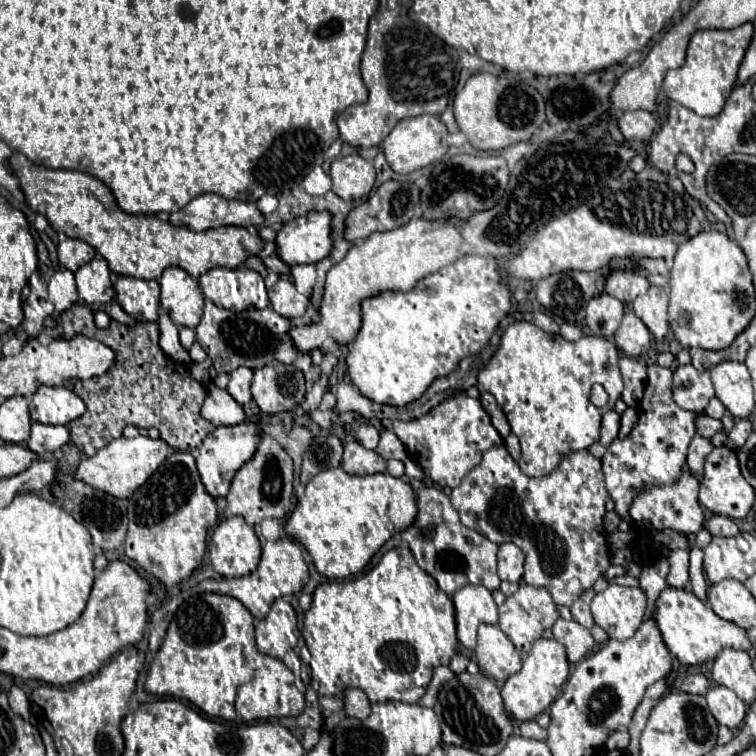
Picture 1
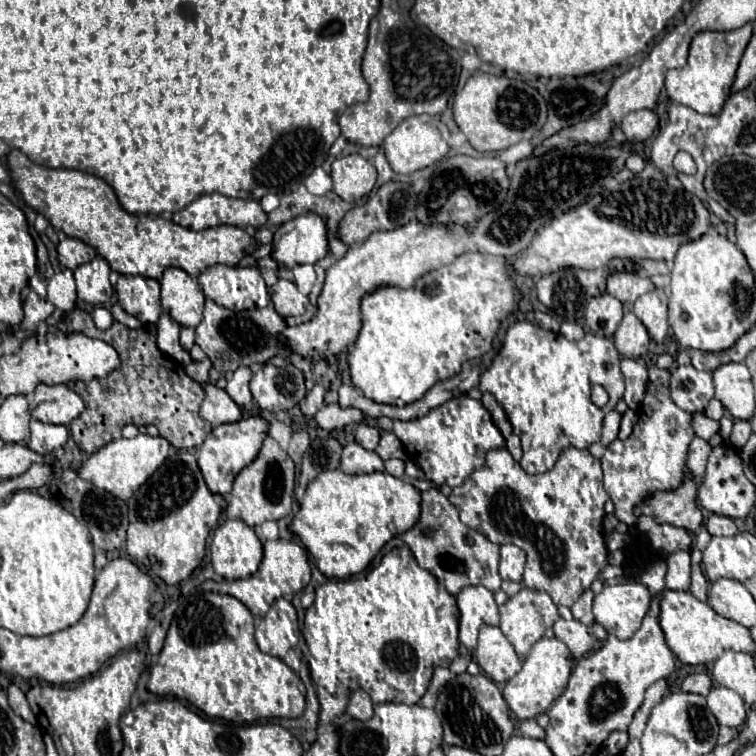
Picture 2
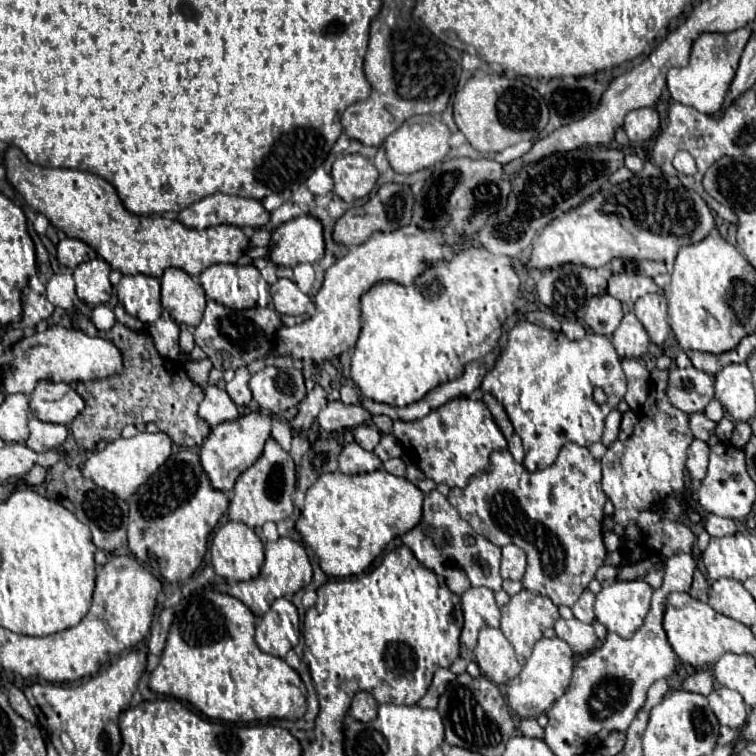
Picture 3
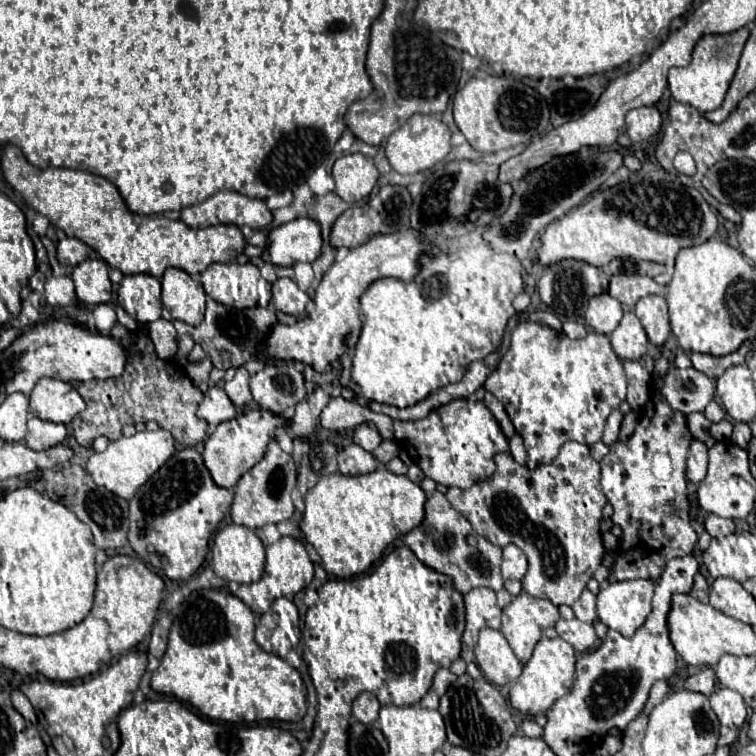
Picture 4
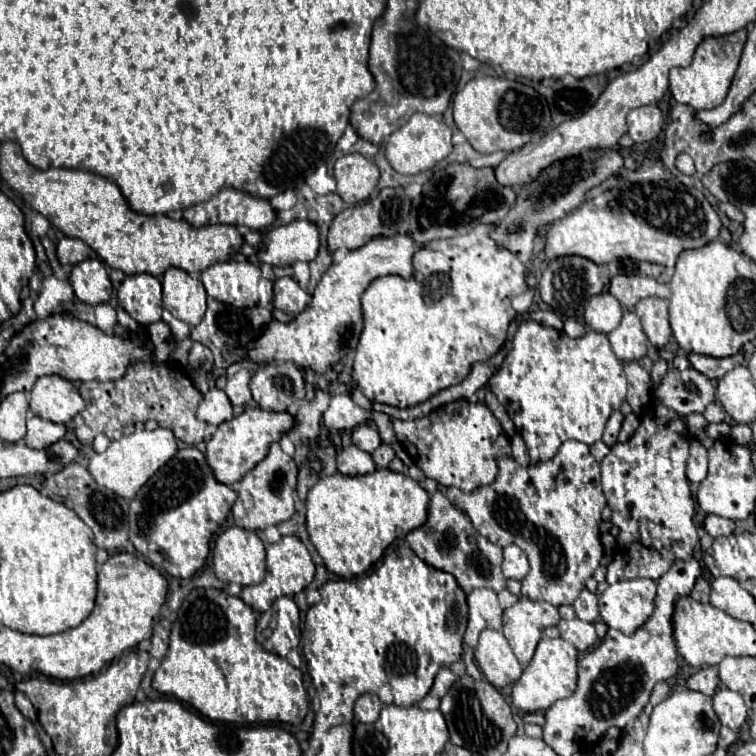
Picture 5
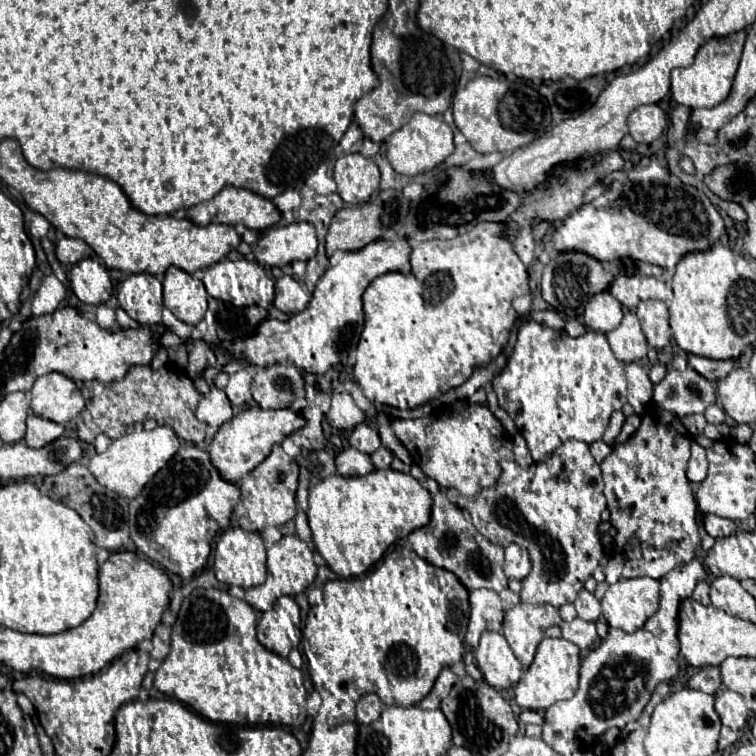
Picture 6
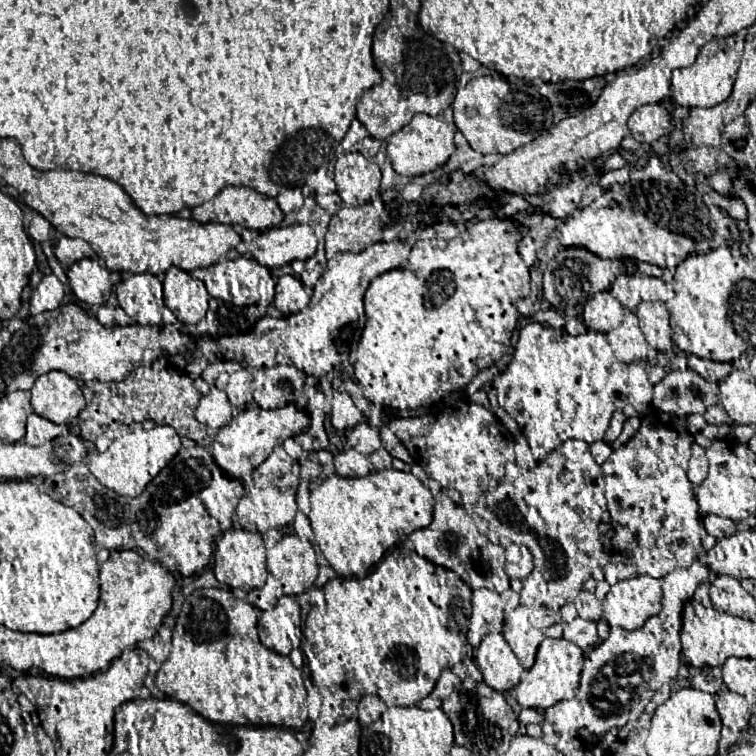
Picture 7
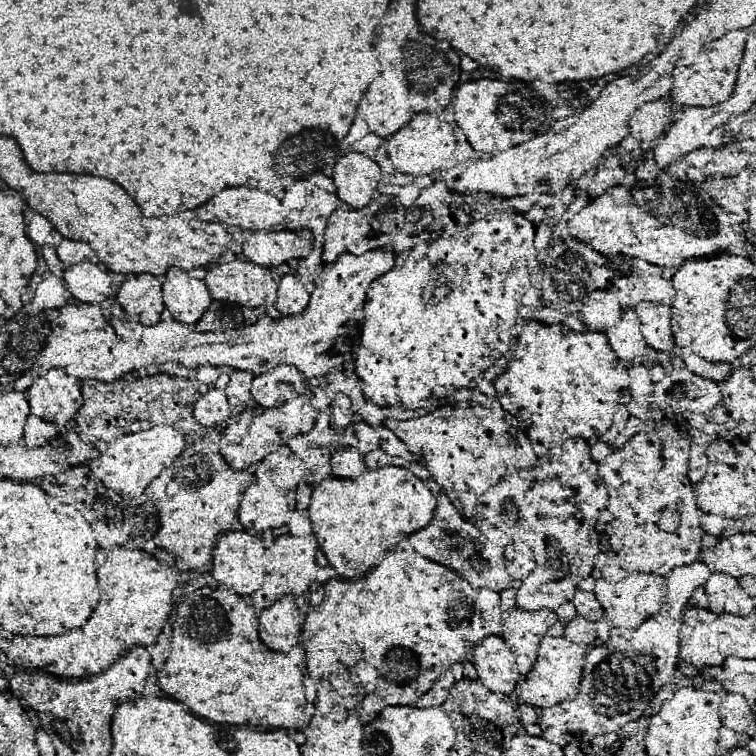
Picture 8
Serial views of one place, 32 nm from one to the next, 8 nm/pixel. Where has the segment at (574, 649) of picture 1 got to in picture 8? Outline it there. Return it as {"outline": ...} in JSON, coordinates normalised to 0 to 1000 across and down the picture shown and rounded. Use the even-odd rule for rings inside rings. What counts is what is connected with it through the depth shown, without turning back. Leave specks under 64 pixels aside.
{"outline":[[[762,815],[746,825],[746,841],[751,847],[767,852],[770,857],[775,857],[788,841],[788,825],[780,820],[772,820],[770,815]]]}

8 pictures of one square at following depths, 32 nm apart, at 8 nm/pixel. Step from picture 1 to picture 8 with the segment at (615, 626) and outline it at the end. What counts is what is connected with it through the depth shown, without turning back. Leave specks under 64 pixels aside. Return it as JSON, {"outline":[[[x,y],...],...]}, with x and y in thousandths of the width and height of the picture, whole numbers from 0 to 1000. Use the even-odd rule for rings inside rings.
{"outline":[[[839,759],[810,775],[810,786],[799,802],[799,812],[810,828],[841,831],[857,815],[865,815],[876,804],[876,796],[878,796],[878,765],[868,759]]]}

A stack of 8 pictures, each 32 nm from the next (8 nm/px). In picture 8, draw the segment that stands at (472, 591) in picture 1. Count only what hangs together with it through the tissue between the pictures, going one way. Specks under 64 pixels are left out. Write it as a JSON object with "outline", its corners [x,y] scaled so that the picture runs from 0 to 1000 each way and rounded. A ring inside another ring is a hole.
{"outline":[[[635,778],[627,794],[627,817],[619,833],[619,849],[635,852],[643,841],[659,839],[664,833],[664,807],[661,786],[651,778]]]}

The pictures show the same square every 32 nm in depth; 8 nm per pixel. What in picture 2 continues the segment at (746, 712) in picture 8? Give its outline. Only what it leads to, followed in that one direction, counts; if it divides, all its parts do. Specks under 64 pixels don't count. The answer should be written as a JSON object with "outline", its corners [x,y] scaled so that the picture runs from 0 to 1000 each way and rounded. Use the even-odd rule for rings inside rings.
{"outline":[[[944,907],[934,923],[950,958],[966,960],[966,963],[979,963],[984,958],[987,931],[971,913],[958,907]]]}

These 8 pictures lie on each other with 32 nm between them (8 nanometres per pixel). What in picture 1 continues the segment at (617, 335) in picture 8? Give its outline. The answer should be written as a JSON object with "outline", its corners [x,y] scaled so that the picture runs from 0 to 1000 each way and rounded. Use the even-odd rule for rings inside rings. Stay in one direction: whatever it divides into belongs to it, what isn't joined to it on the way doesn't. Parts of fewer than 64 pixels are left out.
{"outline":[[[828,413],[820,434],[815,437],[815,460],[825,471],[844,474],[857,466],[860,447],[862,444],[860,444],[857,434],[852,431],[852,426],[839,413]]]}

